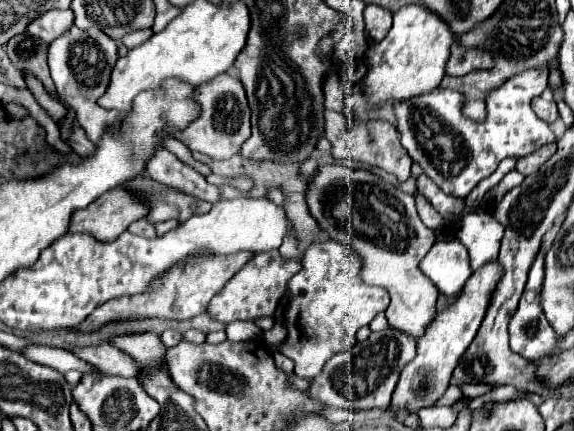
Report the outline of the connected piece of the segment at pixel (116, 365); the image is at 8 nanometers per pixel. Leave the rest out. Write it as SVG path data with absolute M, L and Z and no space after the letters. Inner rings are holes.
M103 344L103 346L97 346L97 348L73 348L71 352L79 358L87 360L89 364L93 364L103 374L139 380L137 362L129 354L121 352L119 348L115 348L111 344Z

